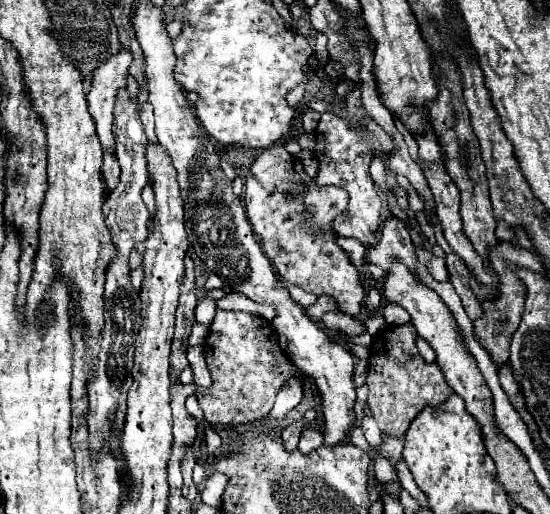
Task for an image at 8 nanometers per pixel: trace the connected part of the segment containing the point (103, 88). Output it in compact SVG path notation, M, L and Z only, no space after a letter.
M120 48L118 54L110 56L92 74L92 86L88 92L88 106L96 122L96 132L106 150L114 152L114 98L118 88L126 88L126 72L132 62L132 52Z

